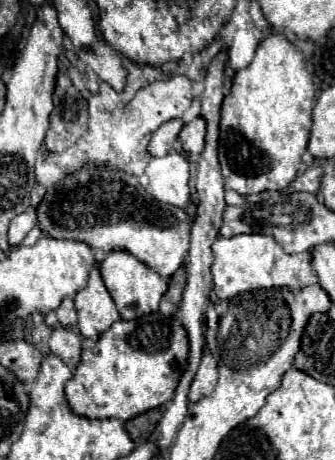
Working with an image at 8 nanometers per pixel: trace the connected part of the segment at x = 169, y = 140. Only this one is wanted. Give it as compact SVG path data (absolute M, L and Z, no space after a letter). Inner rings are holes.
M179 119L163 123L163 125L151 135L151 141L149 141L149 147L147 147L149 155L151 155L151 157L165 157L165 155L169 153L171 145L175 143L175 139L177 139L181 127L183 127L183 121L179 121Z

